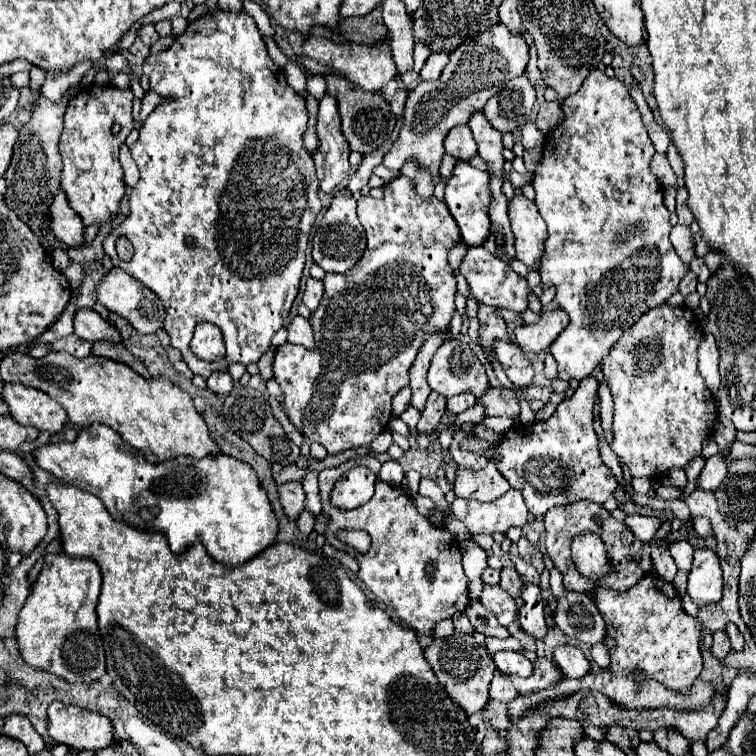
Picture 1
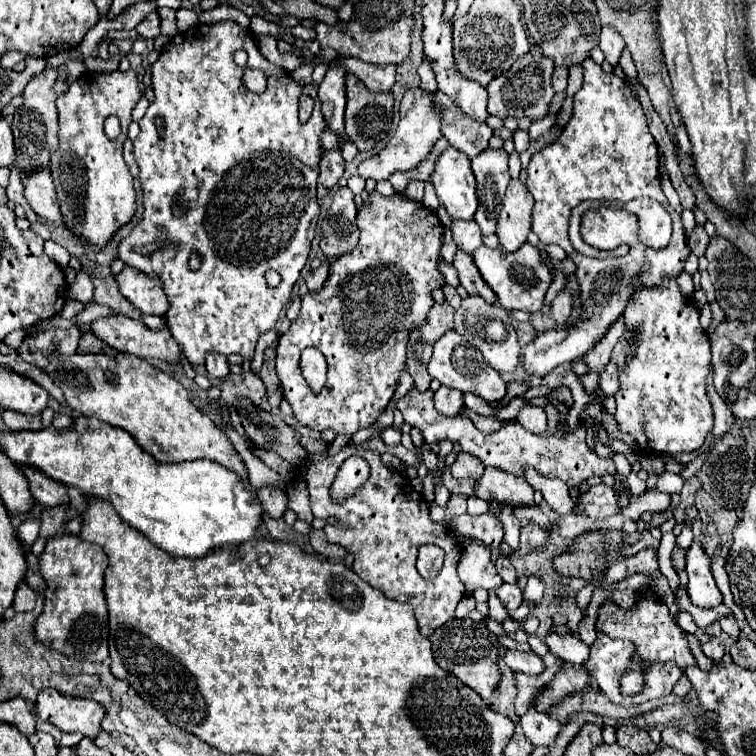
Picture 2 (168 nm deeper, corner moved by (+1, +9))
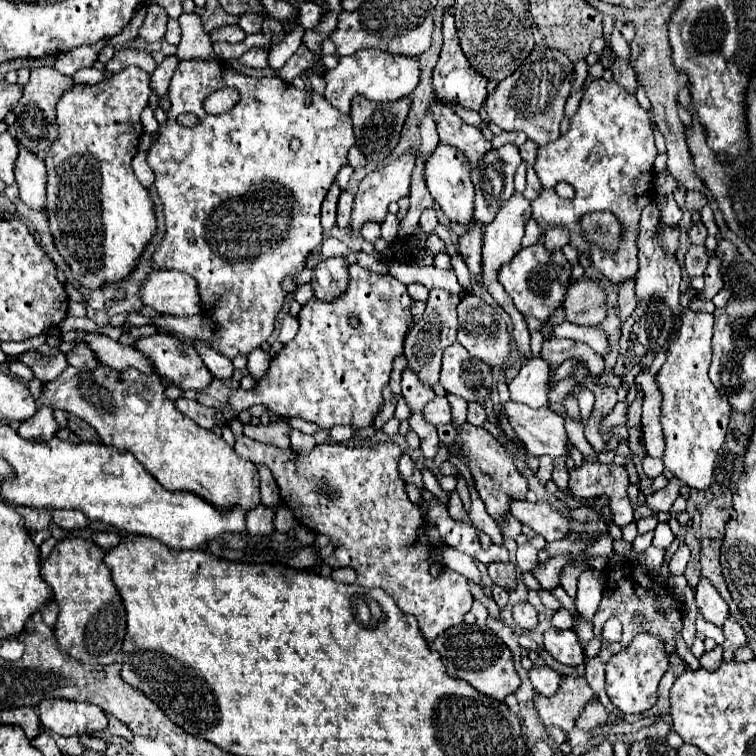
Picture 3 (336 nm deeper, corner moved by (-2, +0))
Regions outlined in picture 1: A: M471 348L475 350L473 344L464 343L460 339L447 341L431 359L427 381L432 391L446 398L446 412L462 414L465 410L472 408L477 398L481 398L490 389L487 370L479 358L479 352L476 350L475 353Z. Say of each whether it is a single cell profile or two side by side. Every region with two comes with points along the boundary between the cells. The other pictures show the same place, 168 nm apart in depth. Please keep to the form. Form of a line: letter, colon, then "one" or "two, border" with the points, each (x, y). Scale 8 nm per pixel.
A: two, border (446, 399), (461, 392), (469, 392), (476, 399)

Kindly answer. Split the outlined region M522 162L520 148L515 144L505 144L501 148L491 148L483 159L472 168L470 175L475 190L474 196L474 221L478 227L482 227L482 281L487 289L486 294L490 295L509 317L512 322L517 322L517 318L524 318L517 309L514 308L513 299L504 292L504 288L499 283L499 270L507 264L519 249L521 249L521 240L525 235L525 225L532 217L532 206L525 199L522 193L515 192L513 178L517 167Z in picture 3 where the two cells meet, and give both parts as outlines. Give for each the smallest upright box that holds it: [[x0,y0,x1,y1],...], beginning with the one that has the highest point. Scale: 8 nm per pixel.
[[470,144,522,228],[481,192,531,322]]

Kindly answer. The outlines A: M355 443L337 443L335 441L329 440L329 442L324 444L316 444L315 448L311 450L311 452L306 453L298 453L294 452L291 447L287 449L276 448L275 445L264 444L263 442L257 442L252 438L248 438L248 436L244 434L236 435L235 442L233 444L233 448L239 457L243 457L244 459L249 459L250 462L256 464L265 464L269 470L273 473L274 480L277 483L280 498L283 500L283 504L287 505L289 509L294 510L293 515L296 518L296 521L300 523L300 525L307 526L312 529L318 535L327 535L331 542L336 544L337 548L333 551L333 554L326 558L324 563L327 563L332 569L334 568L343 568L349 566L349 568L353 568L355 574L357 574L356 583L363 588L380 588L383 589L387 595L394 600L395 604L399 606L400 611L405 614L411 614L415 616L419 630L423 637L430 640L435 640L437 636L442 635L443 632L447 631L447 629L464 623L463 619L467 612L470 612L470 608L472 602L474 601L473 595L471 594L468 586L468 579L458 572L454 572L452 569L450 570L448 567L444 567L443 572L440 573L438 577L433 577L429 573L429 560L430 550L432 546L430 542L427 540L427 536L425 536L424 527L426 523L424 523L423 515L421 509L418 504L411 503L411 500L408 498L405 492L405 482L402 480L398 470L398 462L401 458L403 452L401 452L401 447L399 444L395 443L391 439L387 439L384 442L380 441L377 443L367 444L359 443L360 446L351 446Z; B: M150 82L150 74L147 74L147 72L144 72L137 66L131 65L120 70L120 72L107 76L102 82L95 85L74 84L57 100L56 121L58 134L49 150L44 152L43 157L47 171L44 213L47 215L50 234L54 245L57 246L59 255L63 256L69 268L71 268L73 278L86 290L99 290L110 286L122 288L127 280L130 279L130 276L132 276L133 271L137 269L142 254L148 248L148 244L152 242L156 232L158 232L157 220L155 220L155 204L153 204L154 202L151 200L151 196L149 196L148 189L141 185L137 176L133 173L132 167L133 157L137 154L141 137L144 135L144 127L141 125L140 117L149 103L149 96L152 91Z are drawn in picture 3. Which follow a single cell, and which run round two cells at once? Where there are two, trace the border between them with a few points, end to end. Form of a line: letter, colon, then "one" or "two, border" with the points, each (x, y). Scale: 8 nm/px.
A: one
B: one

